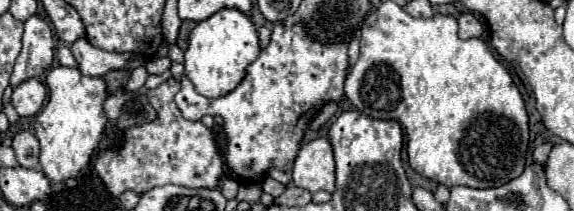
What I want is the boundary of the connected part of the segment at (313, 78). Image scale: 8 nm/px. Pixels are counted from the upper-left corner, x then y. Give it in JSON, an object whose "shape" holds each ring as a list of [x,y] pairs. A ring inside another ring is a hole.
{"shape":[[[303,22],[291,28],[275,24],[269,46],[261,50],[233,92],[211,100],[201,96],[189,78],[181,78],[175,104],[187,120],[201,120],[205,114],[221,116],[229,138],[225,162],[231,174],[241,184],[259,184],[265,180],[269,168],[291,170],[313,116],[327,102],[339,102],[343,98],[347,68],[349,54],[343,36],[337,36],[333,42],[321,42],[311,36]]]}

